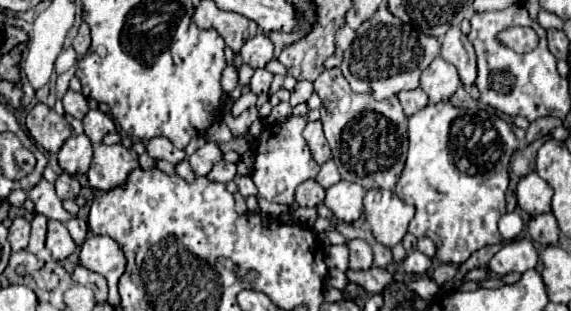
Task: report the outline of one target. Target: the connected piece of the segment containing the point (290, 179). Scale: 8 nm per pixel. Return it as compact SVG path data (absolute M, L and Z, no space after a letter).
M290 116L282 124L268 124L268 126L264 126L262 132L258 134L256 144L252 148L254 168L250 172L250 178L256 184L258 194L262 198L266 198L270 202L292 206L294 204L294 190L296 190L296 186L302 184L304 180L316 178L320 166L310 156L308 144L302 138L304 128L306 128L306 118L304 116Z

